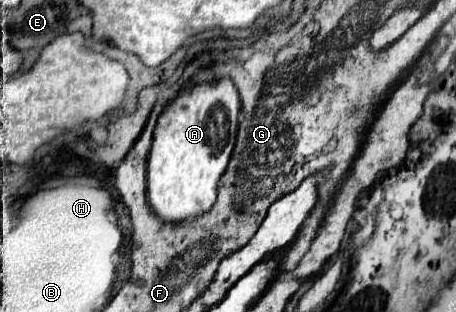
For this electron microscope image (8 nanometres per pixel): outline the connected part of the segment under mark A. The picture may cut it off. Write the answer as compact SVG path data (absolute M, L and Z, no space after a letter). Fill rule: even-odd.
M230 79L182 91L160 115L148 155L146 203L164 223L186 223L212 209L218 181L230 161L238 131L240 99Z

